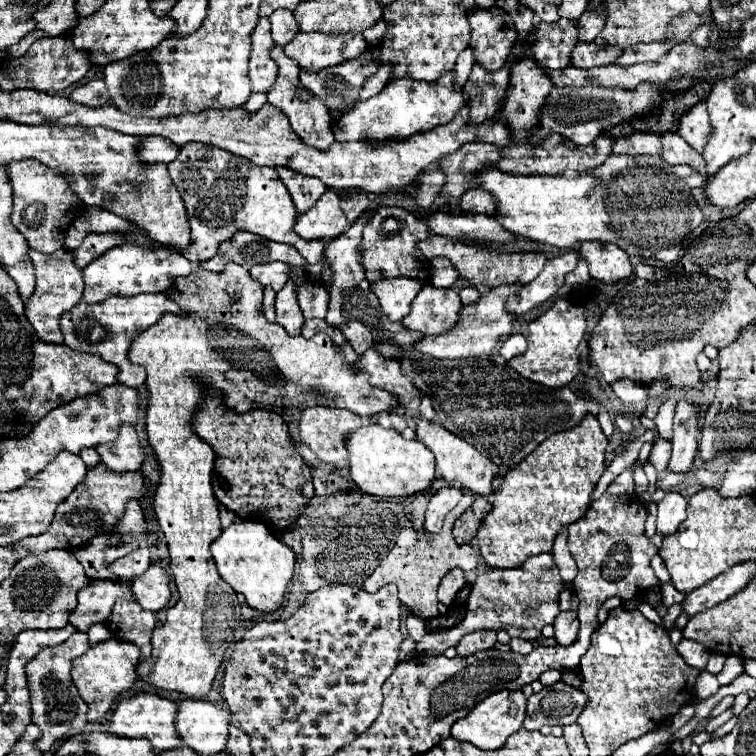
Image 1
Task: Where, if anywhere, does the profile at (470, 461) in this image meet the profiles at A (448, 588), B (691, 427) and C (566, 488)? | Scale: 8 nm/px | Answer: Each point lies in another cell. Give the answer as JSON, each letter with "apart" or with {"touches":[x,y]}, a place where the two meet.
{"A":"apart","B":"apart","C":{"touches":[491,485]}}

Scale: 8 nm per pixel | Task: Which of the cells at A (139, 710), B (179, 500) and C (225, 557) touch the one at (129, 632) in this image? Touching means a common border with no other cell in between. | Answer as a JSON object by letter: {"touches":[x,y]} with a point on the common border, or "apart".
{"A":"apart","B":{"touches":[151,641]},"C":"apart"}

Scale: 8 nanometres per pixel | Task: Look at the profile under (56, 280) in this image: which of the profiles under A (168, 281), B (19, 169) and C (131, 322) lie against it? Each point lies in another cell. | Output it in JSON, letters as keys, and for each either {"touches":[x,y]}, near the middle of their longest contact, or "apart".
{"A":{"touches":[83,284]},"B":{"touches":[45,252]},"C":{"touches":[61,316]}}

